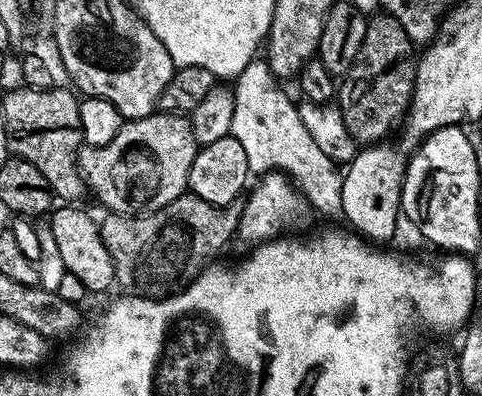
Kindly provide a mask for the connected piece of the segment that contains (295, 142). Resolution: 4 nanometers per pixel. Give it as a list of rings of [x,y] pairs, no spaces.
[[[255,57],[251,62],[248,63],[237,78],[233,81],[233,95],[234,95],[234,107],[233,107],[233,118],[231,120],[231,135],[235,137],[237,141],[239,141],[239,145],[243,148],[243,153],[247,156],[247,163],[249,167],[250,174],[253,175],[262,175],[268,174],[272,170],[280,170],[285,172],[289,177],[293,180],[296,185],[298,191],[304,196],[306,200],[308,200],[310,208],[317,214],[317,212],[321,213],[323,216],[333,220],[340,222],[344,218],[343,213],[343,197],[342,197],[342,181],[344,176],[342,175],[340,166],[334,162],[333,159],[327,157],[327,153],[320,149],[319,145],[316,144],[315,139],[311,137],[311,133],[308,132],[307,127],[303,124],[300,108],[298,104],[293,103],[289,100],[288,95],[281,89],[277,89],[279,87],[278,80],[276,80],[270,72],[270,67],[268,60],[265,60],[261,57]]]

